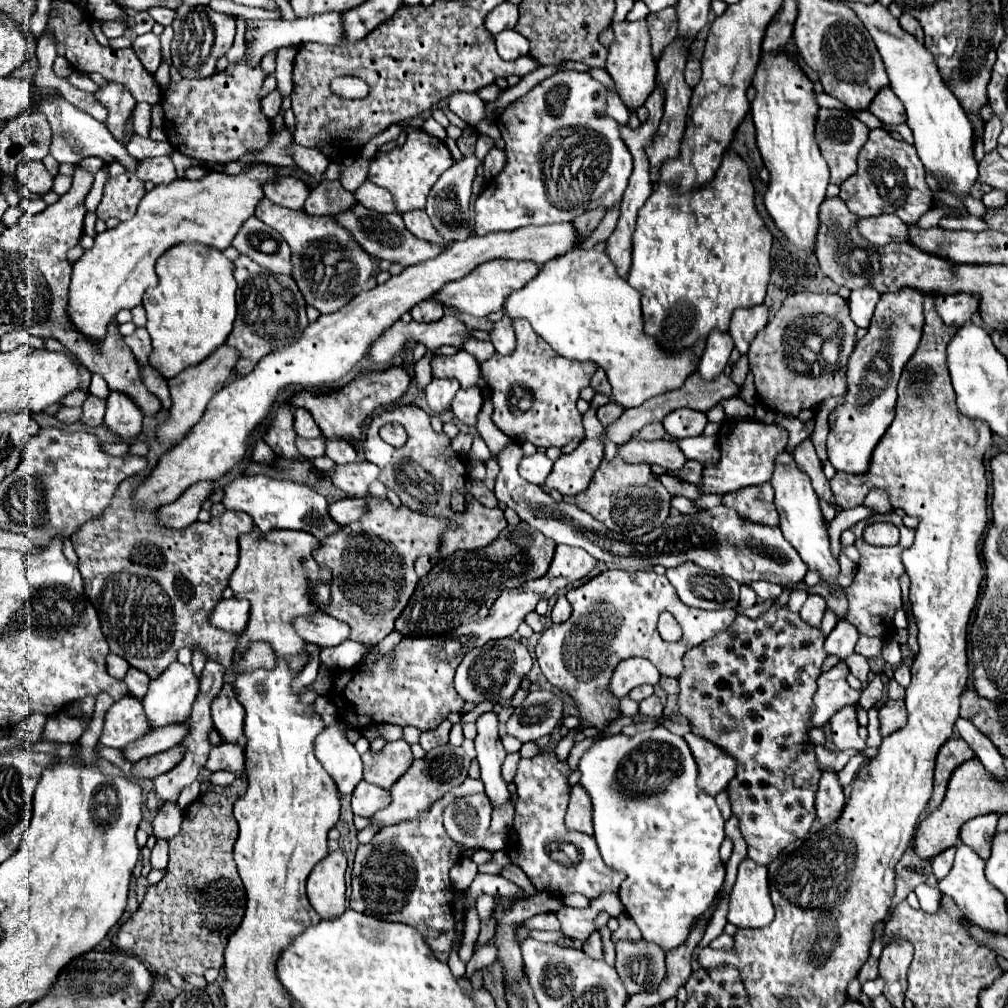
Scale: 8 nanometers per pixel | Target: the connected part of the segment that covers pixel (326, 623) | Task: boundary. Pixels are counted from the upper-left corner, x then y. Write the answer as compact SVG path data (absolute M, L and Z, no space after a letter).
M320 612L320 614L310 614L310 618L298 618L298 622L294 622L294 628L298 630L298 636L306 642L314 642L320 648L324 646L336 646L340 642L344 642L350 634L350 628Z

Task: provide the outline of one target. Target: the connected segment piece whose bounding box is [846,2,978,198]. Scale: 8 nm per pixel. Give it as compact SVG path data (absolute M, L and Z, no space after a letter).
M846 2L846 4L854 10L854 14L862 20L866 30L870 32L886 66L890 88L906 106L908 114L906 124L912 130L918 158L934 176L950 184L948 188L950 194L954 194L956 198L970 194L970 188L978 178L978 164L974 160L974 148L972 148L974 146L972 124L966 118L958 98L942 80L934 56L930 54L930 50L926 50L924 44L914 40L912 34L906 34L902 30L898 18L894 18L892 12L880 2L874 2L870 6L862 2Z

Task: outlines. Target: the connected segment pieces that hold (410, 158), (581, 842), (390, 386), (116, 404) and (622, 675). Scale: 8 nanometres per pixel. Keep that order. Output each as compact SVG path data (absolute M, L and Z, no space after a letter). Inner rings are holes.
M412 130L408 132L408 138L404 146L398 146L390 152L376 152L374 158L370 160L370 170L368 170L368 180L386 188L394 196L394 204L398 206L398 214L404 214L406 210L416 210L426 206L426 198L430 188L436 184L440 174L448 170L454 164L450 150L446 144L424 130ZM386 164L386 166L384 166ZM426 170L426 174L424 174Z
M542 752L532 760L522 758L518 762L514 776L518 794L516 814L504 852L510 856L512 864L524 870L538 892L554 892L560 896L580 892L588 898L598 898L604 892L618 892L626 874L614 872L604 864L592 836L566 830L564 826L564 814L570 798L570 774L572 770L568 762L560 762L554 752ZM564 844L572 844L572 850L568 848L566 852Z
M392 366L382 372L360 374L350 384L346 384L340 390L330 392L330 394L314 396L312 392L298 392L290 398L290 404L296 408L306 408L314 416L316 424L320 426L320 430L326 438L330 438L330 440L342 438L348 442L356 442L362 438L362 424L364 424L366 416L370 416L376 408L390 406L394 400L398 400L406 392L408 384L410 384L410 376L402 368Z
M112 392L108 396L104 426L120 440L134 440L142 432L142 418L144 414L140 408L124 394Z
M628 658L616 666L608 690L614 698L624 698L632 688L642 686L642 684L654 686L654 684L658 684L658 680L660 680L660 674L650 660Z

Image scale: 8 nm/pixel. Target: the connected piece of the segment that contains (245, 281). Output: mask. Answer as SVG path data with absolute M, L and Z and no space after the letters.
M238 256L234 260L234 278L238 282L236 302L238 302L238 316L234 322L234 330L228 336L228 344L240 350L240 358L236 362L238 374L250 374L254 366L270 352L296 342L302 336L302 330L308 326L306 318L306 302L292 280L278 280L278 278L262 278L264 268L254 264L248 256Z

